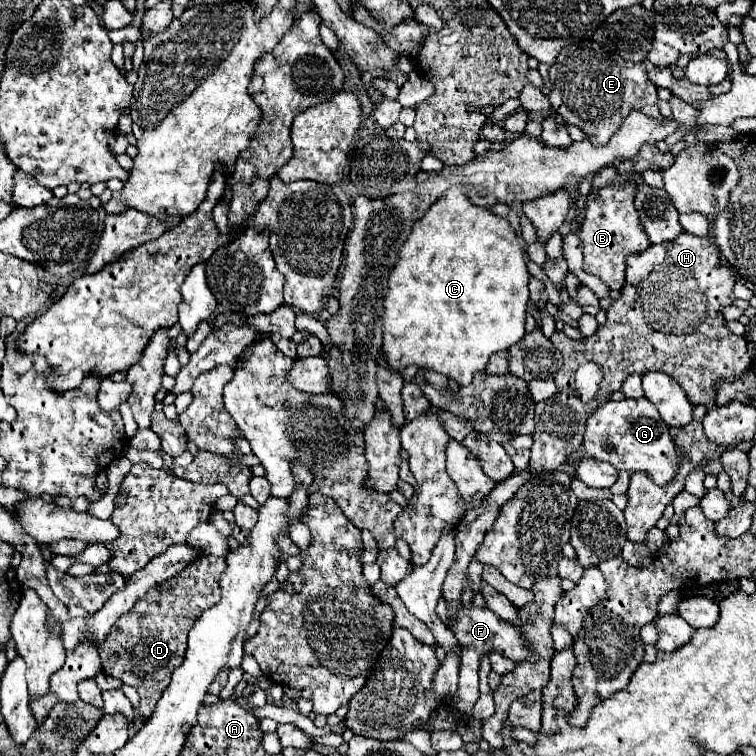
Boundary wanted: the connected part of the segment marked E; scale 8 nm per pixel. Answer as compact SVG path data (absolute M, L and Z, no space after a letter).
M592 45L564 47L550 65L550 81L554 83L554 89L548 93L548 99L556 113L566 123L576 123L594 145L606 145L620 127L620 119L634 109L656 119L662 117L656 107L656 85L648 79L646 67L642 63L616 59L616 55L608 55Z

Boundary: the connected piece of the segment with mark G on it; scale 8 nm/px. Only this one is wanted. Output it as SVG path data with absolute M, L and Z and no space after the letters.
M624 399L606 401L600 405L586 423L584 449L588 457L612 463L618 471L646 471L656 483L668 483L676 471L680 457L674 449L674 441L668 433L668 425L660 419L660 413L648 399Z

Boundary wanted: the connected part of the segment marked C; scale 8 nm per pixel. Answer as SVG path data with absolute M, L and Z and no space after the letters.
M450 187L426 215L414 223L400 251L398 265L390 273L384 299L384 355L398 371L408 365L420 365L452 377L458 385L468 385L474 373L486 369L492 353L504 351L524 337L530 277L528 255L508 217L474 205L468 199L468 187Z

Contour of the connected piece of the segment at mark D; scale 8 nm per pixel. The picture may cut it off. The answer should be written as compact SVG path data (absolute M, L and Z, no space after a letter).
M204 555L192 561L184 571L180 571L180 575L168 579L168 583L152 587L152 591L132 607L132 611L124 613L116 621L116 627L112 627L108 639L100 645L98 653L102 659L102 671L138 691L138 711L142 715L152 715L156 701L164 687L168 687L172 671L182 663L192 623L202 615L202 611L220 601L220 575L226 565L226 557L216 555Z

